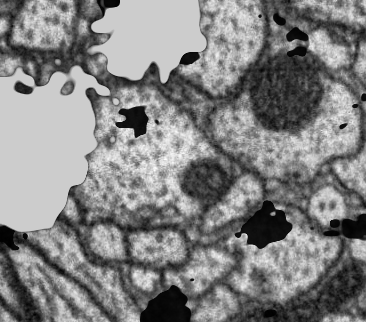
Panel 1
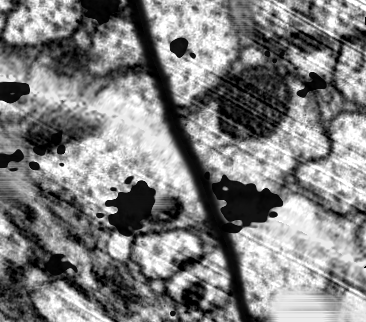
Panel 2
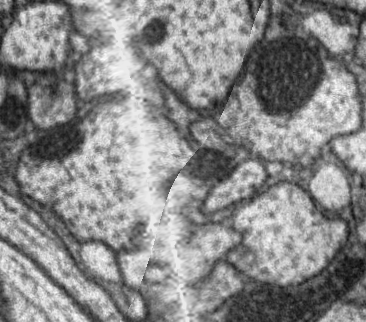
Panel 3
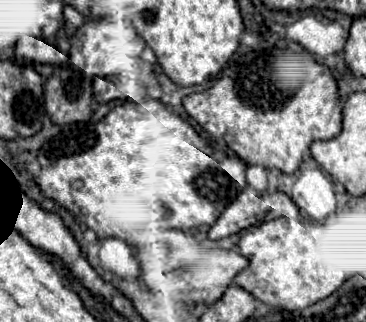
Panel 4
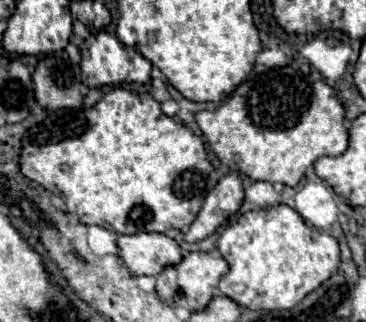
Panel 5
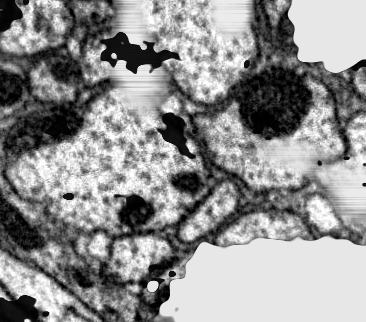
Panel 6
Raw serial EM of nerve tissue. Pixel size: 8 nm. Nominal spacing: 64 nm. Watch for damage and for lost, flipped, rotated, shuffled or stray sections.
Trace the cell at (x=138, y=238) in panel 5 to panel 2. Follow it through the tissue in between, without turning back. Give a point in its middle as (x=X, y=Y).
(x=160, y=255)

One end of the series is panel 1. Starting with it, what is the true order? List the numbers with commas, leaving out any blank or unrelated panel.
1, 3, 4, 5, 2, 6

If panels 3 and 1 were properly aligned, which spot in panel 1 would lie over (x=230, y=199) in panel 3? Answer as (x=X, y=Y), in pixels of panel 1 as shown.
(x=222, y=220)

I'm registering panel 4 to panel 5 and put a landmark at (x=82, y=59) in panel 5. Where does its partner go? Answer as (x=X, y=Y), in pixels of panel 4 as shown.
(x=73, y=47)

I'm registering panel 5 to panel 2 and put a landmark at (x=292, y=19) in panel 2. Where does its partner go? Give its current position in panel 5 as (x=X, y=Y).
(x=313, y=20)

